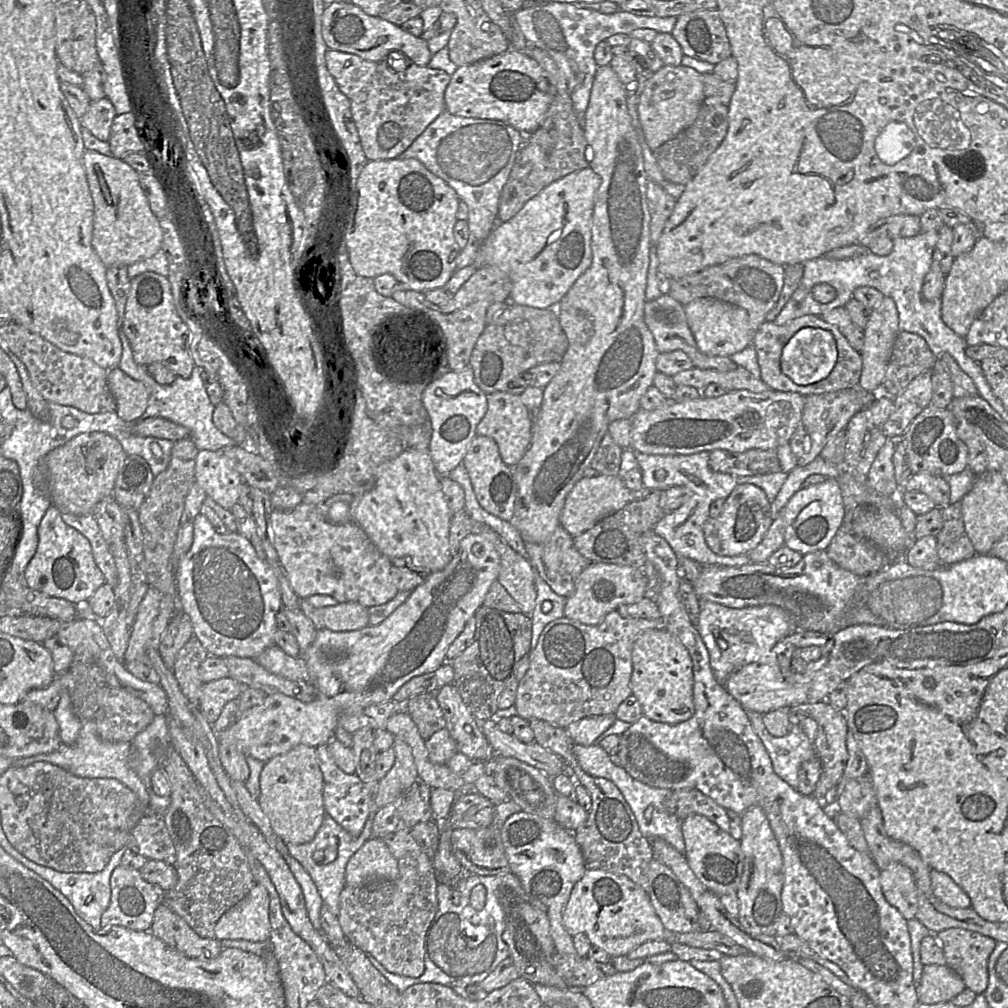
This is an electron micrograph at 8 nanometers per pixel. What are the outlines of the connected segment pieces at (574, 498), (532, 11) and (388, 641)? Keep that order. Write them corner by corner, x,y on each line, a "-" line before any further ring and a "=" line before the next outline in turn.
606,475
584,477
574,485
565,499
559,516
560,526
575,537
630,502
629,490
620,477
=
547,2
523,7
511,13
514,24
521,30
527,42
543,49
555,61
565,76
568,93
577,115
585,112
590,98
594,77
598,68
594,59
596,46
614,34
630,34
641,28
659,33
671,33
677,17
640,16
619,10
604,14
597,10
578,7
564,2
=
469,534
462,539
451,561
442,570
429,574
408,599
380,624
355,631
317,630
312,644
301,653
319,691
314,700
305,703
282,693
270,694
260,705
239,714
226,729
219,732
218,744
234,744
246,757
263,762
285,754
300,744
326,746
334,739
342,713
388,702
410,679
434,671
446,662
449,646
483,605
490,586
498,578
500,566
500,555
494,543
481,534

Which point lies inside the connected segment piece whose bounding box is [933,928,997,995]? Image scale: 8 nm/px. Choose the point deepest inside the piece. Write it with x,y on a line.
966,952

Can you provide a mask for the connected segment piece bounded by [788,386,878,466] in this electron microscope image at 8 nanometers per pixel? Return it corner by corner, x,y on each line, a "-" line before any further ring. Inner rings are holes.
858,386
832,393
805,396
800,422
788,443
797,465
805,466
820,456
827,443
842,432
858,412
870,406
877,396
878,393
869,392

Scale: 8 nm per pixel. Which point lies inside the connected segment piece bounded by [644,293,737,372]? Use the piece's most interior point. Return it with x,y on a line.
666,319

